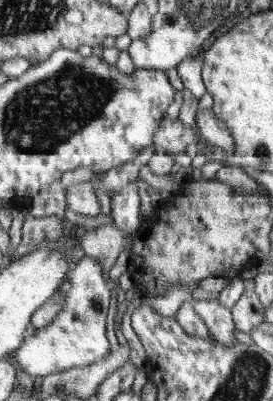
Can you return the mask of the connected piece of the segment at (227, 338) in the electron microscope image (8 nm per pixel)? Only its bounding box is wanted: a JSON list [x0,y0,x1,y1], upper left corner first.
[194,299,238,347]

